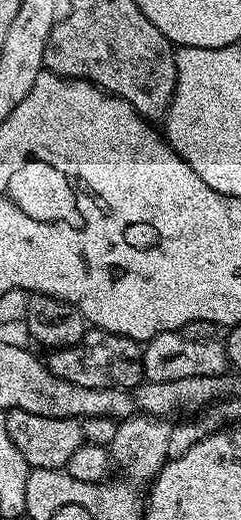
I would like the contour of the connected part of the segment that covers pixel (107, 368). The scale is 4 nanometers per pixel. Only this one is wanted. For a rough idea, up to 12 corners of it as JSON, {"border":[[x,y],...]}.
{"border":[[88,327],[45,366],[74,386],[133,389],[143,344]]}

